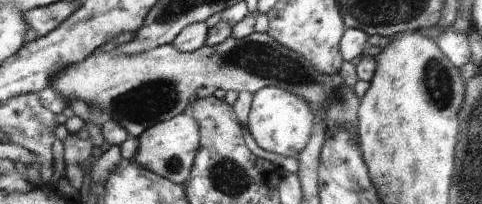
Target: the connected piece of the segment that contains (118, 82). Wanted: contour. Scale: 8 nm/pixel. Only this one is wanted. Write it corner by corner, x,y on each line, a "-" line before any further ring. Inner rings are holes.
252,32
246,39
233,38
230,36
226,41
218,45
209,46
204,44
200,49
193,52
181,52
174,49
172,44
164,44
156,49
144,51
140,55
122,55
116,48
111,51
98,50
86,57
82,63
66,67
62,75
56,75
54,85
51,85
62,93
64,99
78,98
88,105
98,107
104,115
109,115
112,121
116,121
120,127
124,127
130,137
138,138
146,129
170,119
175,115
180,115
189,105
198,99
212,96
216,89
228,91
250,92
254,95
263,87
280,87
302,97
313,115
314,123
320,121
326,127
326,137
332,137
332,131
342,125
342,123
358,123
358,107
360,107
360,98
353,93
353,88
342,85
342,77
339,73
336,75
326,75
314,69
312,62
304,59
300,53
286,49
278,41
272,39
270,35
260,32

